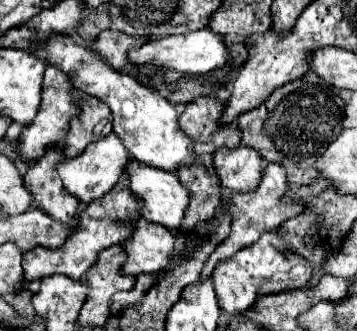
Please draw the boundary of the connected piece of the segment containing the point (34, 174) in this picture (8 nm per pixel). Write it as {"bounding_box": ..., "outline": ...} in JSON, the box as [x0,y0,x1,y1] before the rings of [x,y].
{"bounding_box":[23,148,79,224],"outline":[[[55,148],[47,150],[47,154],[25,174],[23,182],[25,188],[35,196],[35,208],[63,224],[69,224],[77,214],[79,200],[63,188],[55,168],[59,162],[63,162],[63,152]]]}

